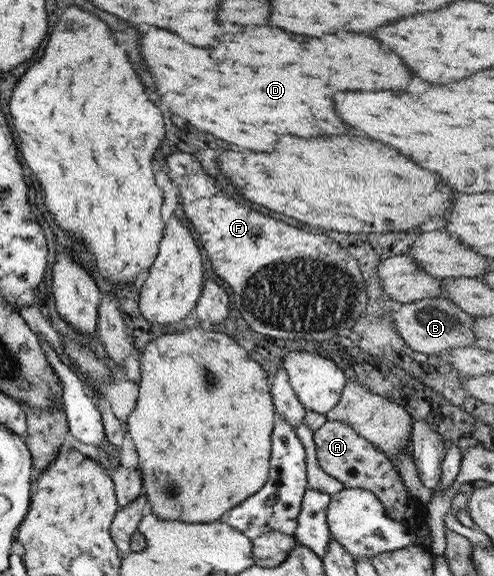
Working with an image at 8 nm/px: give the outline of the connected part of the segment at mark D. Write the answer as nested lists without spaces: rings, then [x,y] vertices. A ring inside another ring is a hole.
[[[225,23],[223,25],[225,33],[227,31],[235,31],[235,39],[231,41],[219,41],[215,47],[209,47],[209,49],[201,49],[201,47],[191,47],[189,43],[185,43],[181,37],[173,37],[173,33],[165,33],[163,29],[149,29],[147,33],[143,33],[141,41],[139,41],[139,53],[157,85],[157,95],[159,99],[171,109],[171,113],[183,117],[189,125],[193,125],[195,129],[201,129],[205,133],[211,133],[213,137],[217,139],[223,139],[227,143],[233,143],[233,145],[239,145],[239,147],[245,147],[245,149],[253,149],[253,151],[269,151],[273,145],[275,145],[275,135],[297,135],[297,137],[303,137],[303,139],[309,139],[309,137],[321,137],[321,135],[345,135],[349,125],[343,123],[337,113],[335,113],[335,99],[333,95],[335,93],[372,93],[372,91],[405,91],[409,79],[411,79],[411,71],[407,71],[407,67],[401,63],[401,59],[385,49],[385,45],[379,45],[377,39],[371,39],[371,37],[363,37],[363,35],[355,35],[355,33],[337,33],[337,35],[325,35],[321,39],[317,37],[303,37],[303,35],[293,35],[293,33],[285,33],[281,29],[273,29],[273,27],[257,27],[257,25],[231,25],[231,23]],[[193,65],[193,95],[191,95],[191,81],[187,79],[187,71],[189,67]]]

